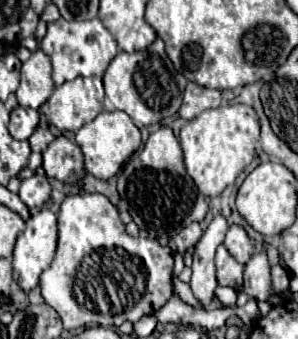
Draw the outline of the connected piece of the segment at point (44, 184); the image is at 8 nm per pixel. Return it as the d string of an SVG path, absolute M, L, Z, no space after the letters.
M32 174L30 178L22 180L18 194L28 208L40 208L50 198L50 184L46 176Z

